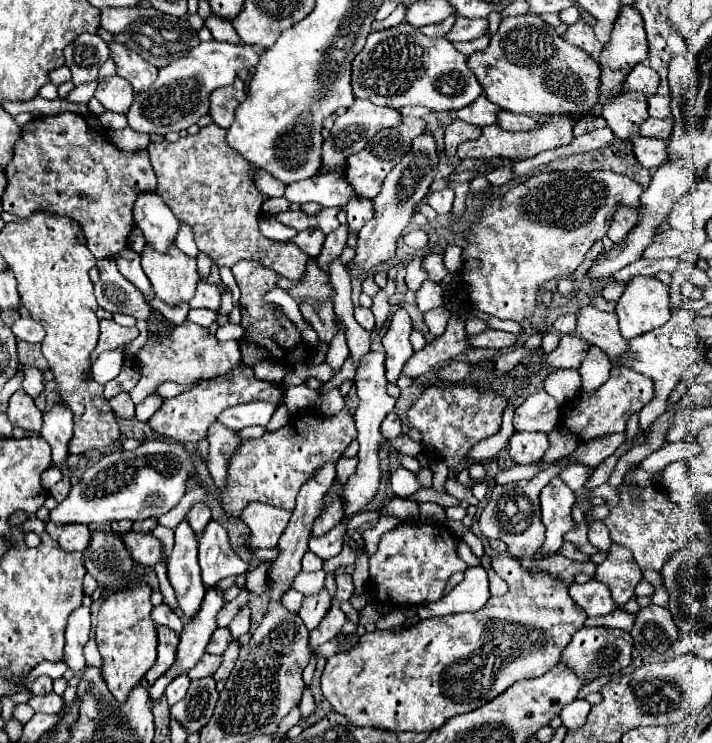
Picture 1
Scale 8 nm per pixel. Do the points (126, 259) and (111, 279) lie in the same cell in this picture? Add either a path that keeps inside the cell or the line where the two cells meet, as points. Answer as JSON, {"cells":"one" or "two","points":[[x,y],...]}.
{"cells":"two","points":[[114,258],[117,265],[117,270],[119,270],[119,272],[127,280],[129,280],[131,284],[134,284],[145,295],[147,302],[151,304]]}

